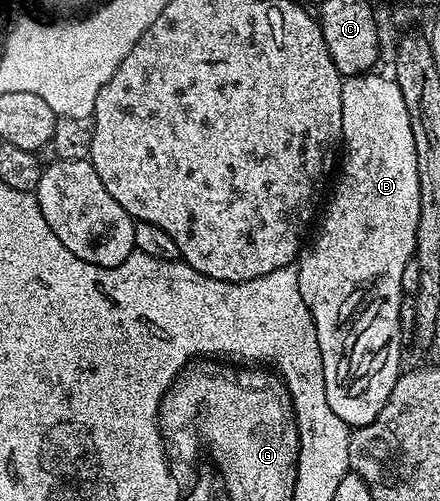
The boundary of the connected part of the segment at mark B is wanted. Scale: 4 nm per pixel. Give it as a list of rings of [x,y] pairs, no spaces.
[[[370,70],[359,76],[346,76],[341,81],[341,97],[343,98],[343,126],[341,139],[345,148],[345,165],[341,168],[338,178],[338,188],[334,190],[329,200],[329,209],[325,212],[325,221],[321,224],[321,233],[313,245],[304,249],[299,263],[296,265],[299,278],[299,294],[303,294],[303,302],[313,315],[319,338],[319,350],[323,354],[323,378],[327,390],[327,402],[343,422],[353,428],[361,428],[370,424],[383,410],[387,398],[391,398],[393,387],[398,376],[403,371],[401,365],[401,342],[403,335],[400,330],[400,308],[403,299],[401,283],[407,278],[405,267],[410,267],[417,250],[417,231],[419,230],[419,166],[415,163],[415,138],[411,135],[411,117],[407,115],[407,102],[403,102],[403,90],[399,90],[396,80],[388,75],[376,76],[376,71]]]

